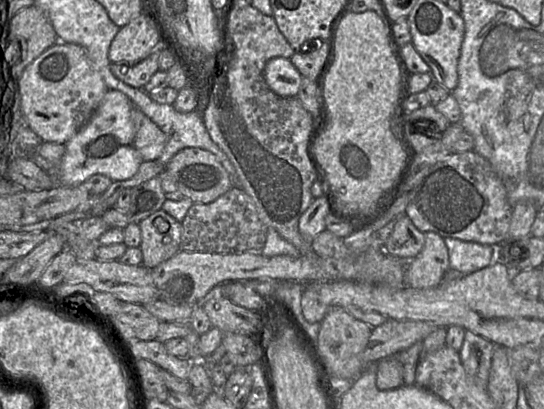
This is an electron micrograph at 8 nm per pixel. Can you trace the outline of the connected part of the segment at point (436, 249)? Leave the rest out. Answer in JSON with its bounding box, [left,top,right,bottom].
[404,232,449,288]

